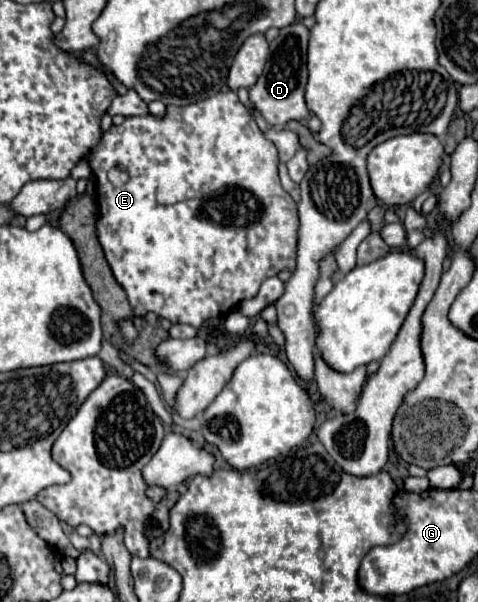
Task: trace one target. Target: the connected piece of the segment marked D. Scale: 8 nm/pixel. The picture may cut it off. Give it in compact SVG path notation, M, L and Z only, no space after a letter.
M291 23L279 31L279 37L271 43L269 61L257 79L257 83L249 89L249 99L255 109L263 115L263 119L273 127L283 127L287 121L301 121L309 115L305 105L305 83L307 83L307 39L309 29L303 23Z

